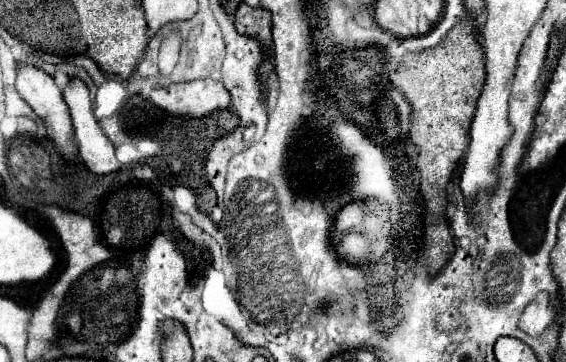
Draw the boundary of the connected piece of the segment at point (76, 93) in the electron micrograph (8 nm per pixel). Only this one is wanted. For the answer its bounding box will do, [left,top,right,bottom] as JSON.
[63,78,121,174]

